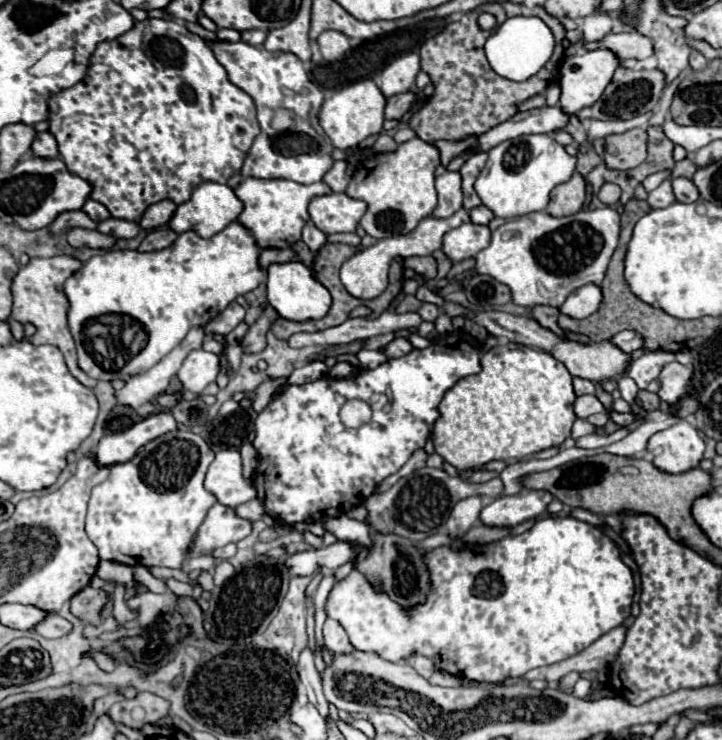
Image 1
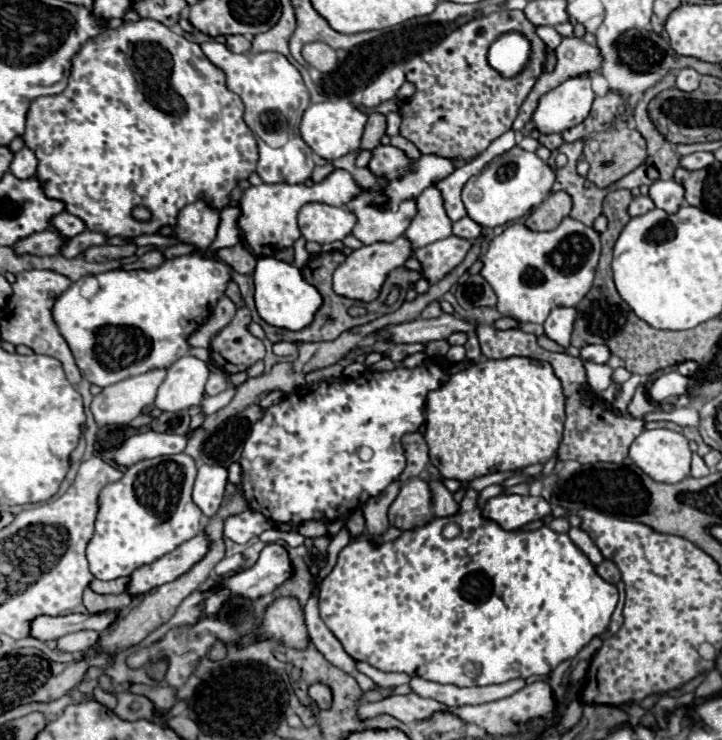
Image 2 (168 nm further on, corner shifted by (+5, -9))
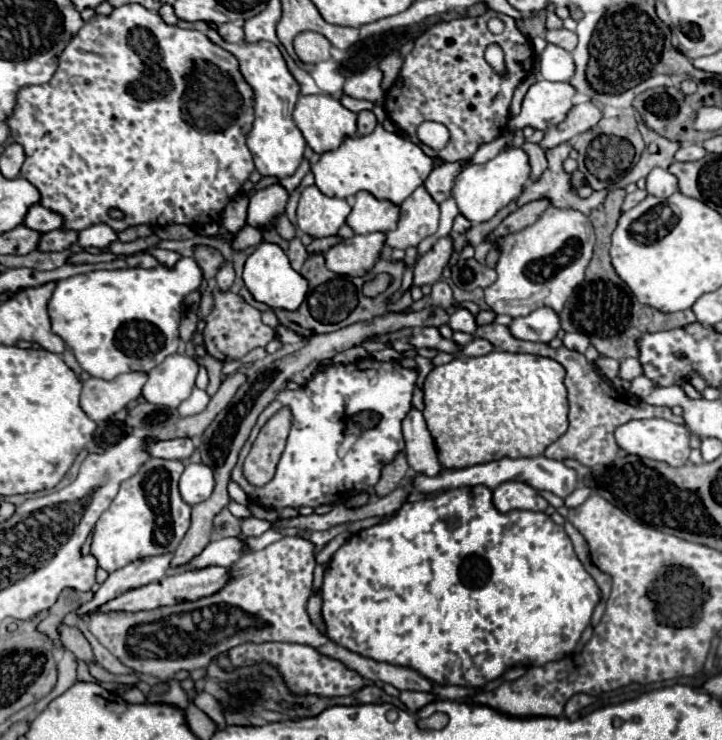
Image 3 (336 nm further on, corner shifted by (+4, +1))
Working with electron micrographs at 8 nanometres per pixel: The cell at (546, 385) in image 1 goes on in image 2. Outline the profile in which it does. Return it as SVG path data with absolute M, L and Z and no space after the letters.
M508 357L508 359L482 359L480 363L474 363L454 375L450 375L446 379L446 383L442 383L438 389L428 393L426 399L426 443L430 449L430 463L440 471L440 475L444 479L456 479L456 481L472 481L476 477L482 477L486 473L492 471L514 471L514 469L522 469L528 465L536 465L536 463L546 463L548 459L552 459L552 455L556 453L560 441L562 441L562 431L564 431L564 393L562 393L562 385L558 381L558 377L554 375L552 367L544 361L534 361L534 359L526 359L526 357Z

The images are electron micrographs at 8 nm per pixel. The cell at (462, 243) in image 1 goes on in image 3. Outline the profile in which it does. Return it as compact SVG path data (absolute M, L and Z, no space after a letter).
M451 235L439 237L437 243L417 261L413 283L421 287L421 285L433 285L435 281L439 281L443 269L449 263L451 253L453 253L453 237Z

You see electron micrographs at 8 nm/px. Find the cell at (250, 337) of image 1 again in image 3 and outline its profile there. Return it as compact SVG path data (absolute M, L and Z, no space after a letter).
M219 289L213 291L215 295L215 309L211 315L205 319L205 351L219 359L219 361L233 361L233 359L243 359L249 351L257 347L265 347L269 341L275 339L275 333L271 327L261 323L261 313L245 303L245 299L237 293L221 293Z

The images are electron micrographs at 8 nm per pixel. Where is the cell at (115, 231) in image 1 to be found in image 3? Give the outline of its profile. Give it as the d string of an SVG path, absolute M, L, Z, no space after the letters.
M55 229L55 231L43 233L39 251L65 251L73 243L77 243L77 237L79 233L73 233L71 229Z

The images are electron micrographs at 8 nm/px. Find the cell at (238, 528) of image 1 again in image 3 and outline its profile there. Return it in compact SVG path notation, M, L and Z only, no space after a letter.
M163 553L161 557L143 557L141 561L133 561L125 567L113 571L105 579L105 583L95 591L95 597L89 603L81 605L77 615L87 619L99 605L107 603L109 599L115 599L129 589L143 587L143 585L149 585L153 581L161 581L161 577L167 575L171 557L173 557L171 553Z

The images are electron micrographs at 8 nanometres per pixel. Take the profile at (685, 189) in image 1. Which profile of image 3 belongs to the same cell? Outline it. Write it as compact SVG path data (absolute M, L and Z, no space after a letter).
M657 167L647 175L647 193L649 195L665 199L665 197L671 197L675 191L679 191L679 181L667 169Z

